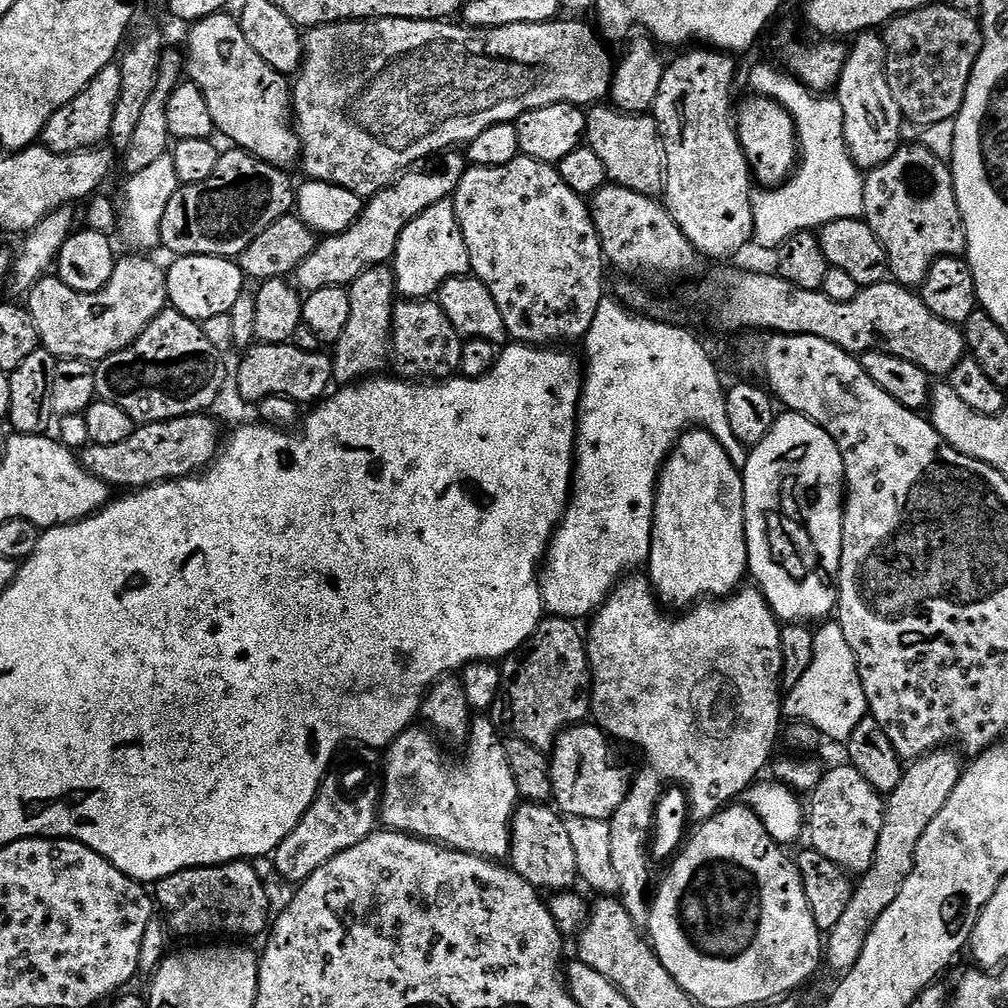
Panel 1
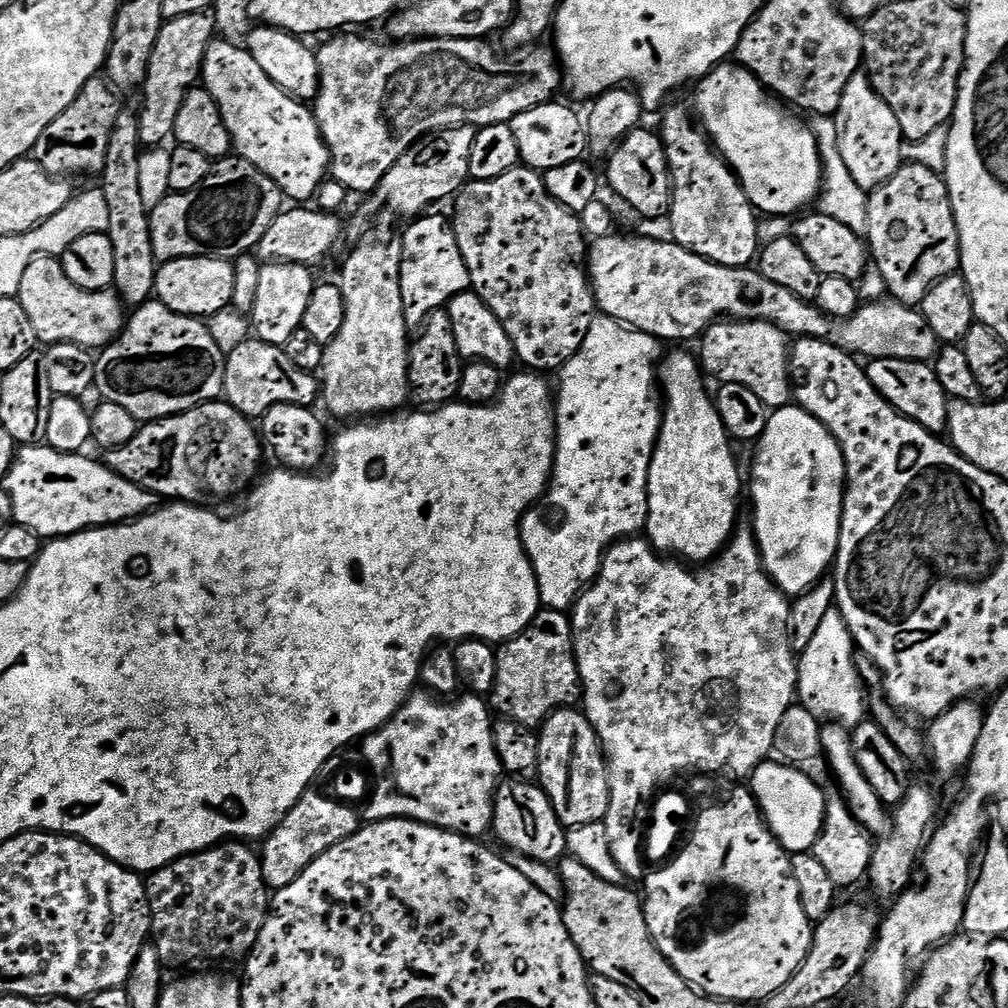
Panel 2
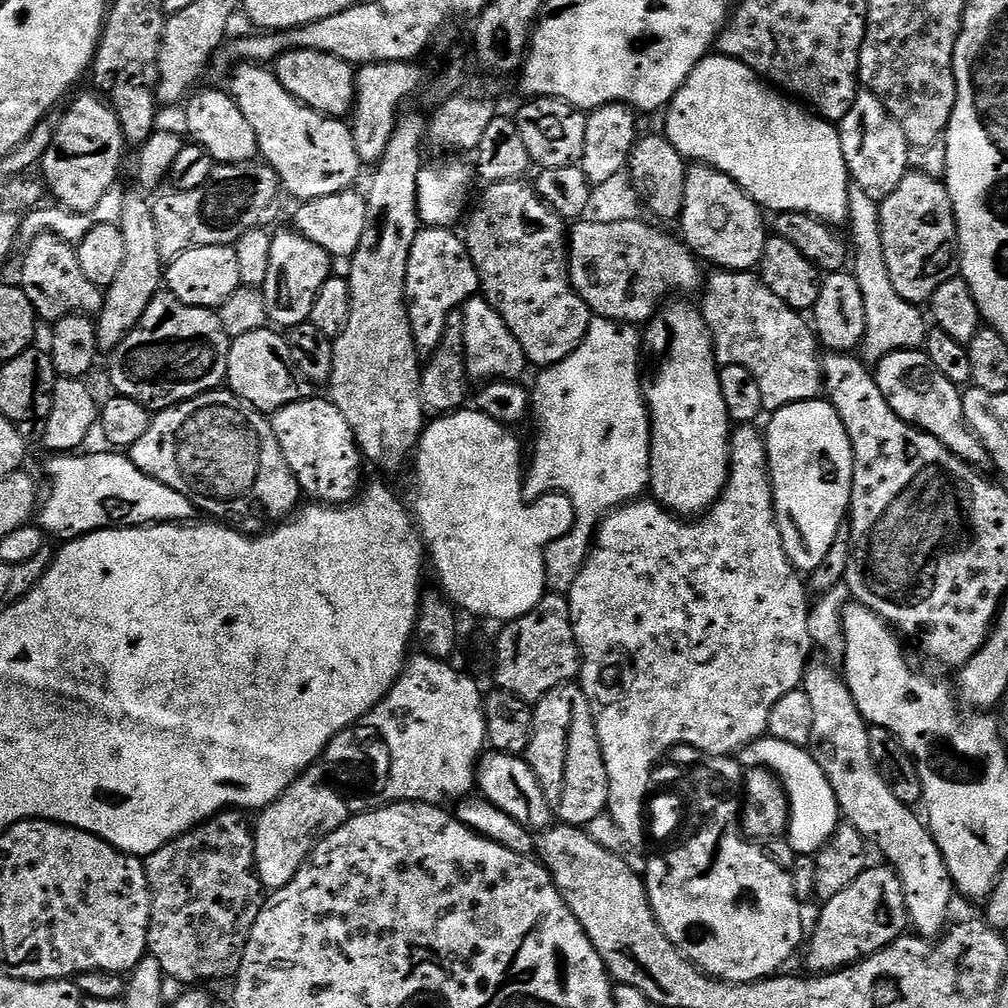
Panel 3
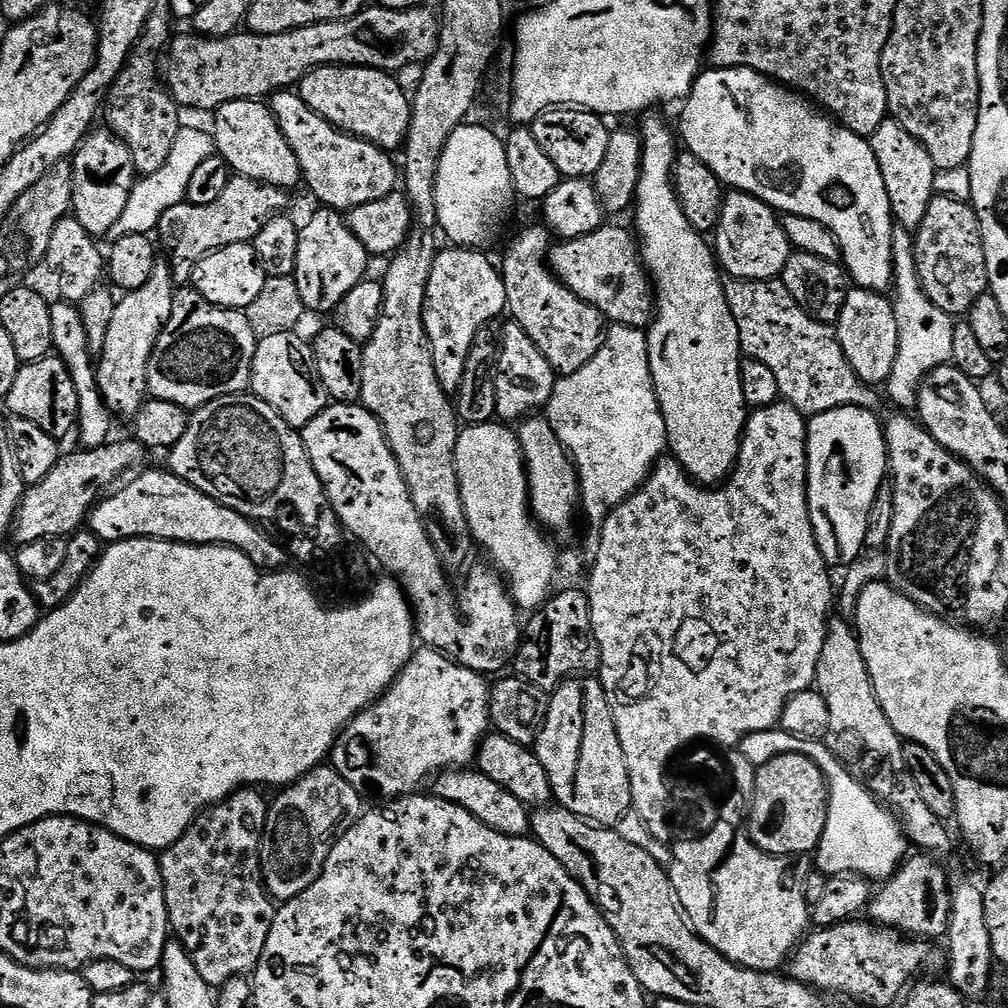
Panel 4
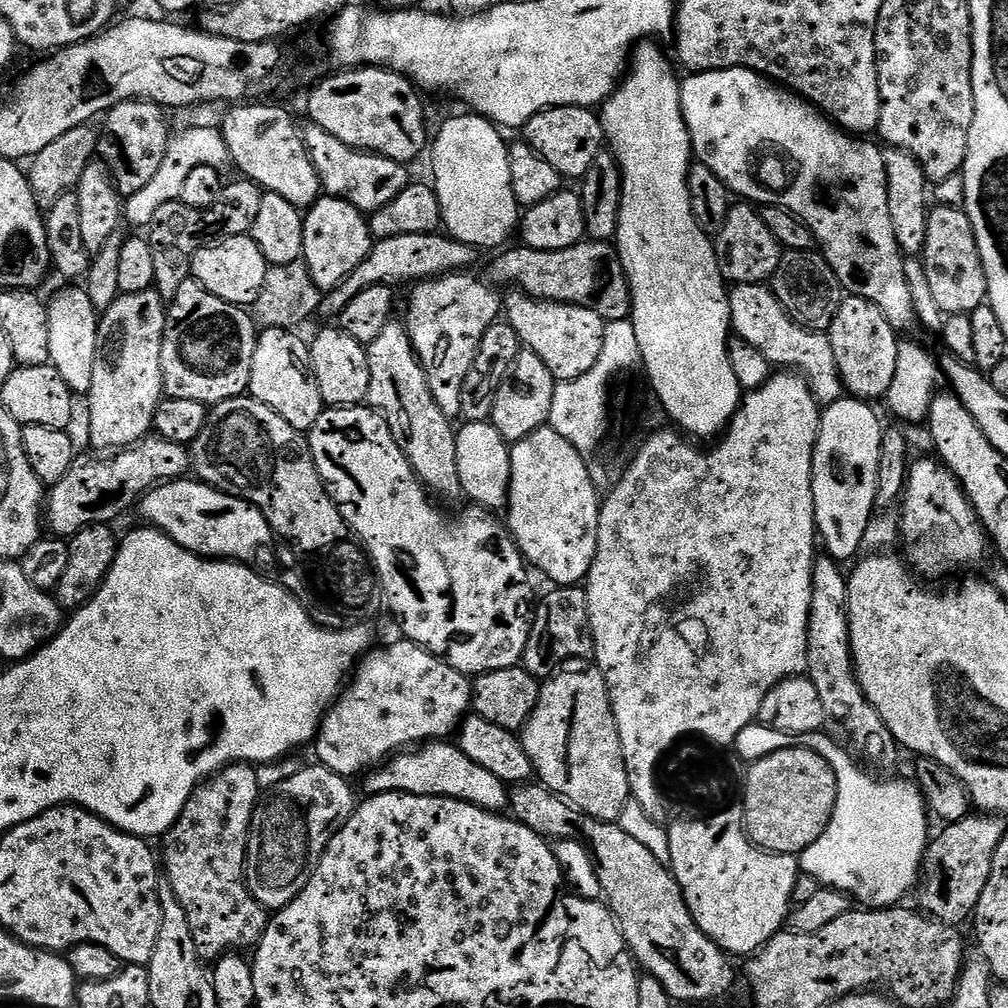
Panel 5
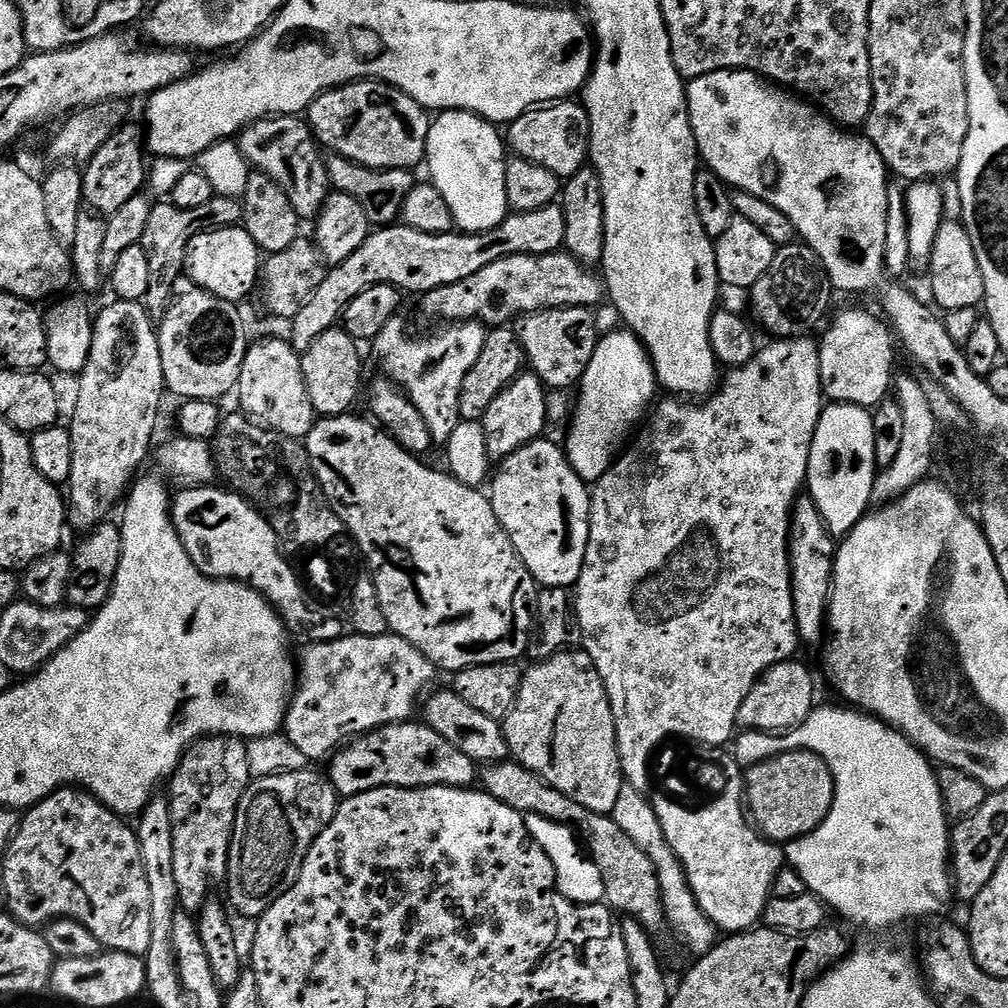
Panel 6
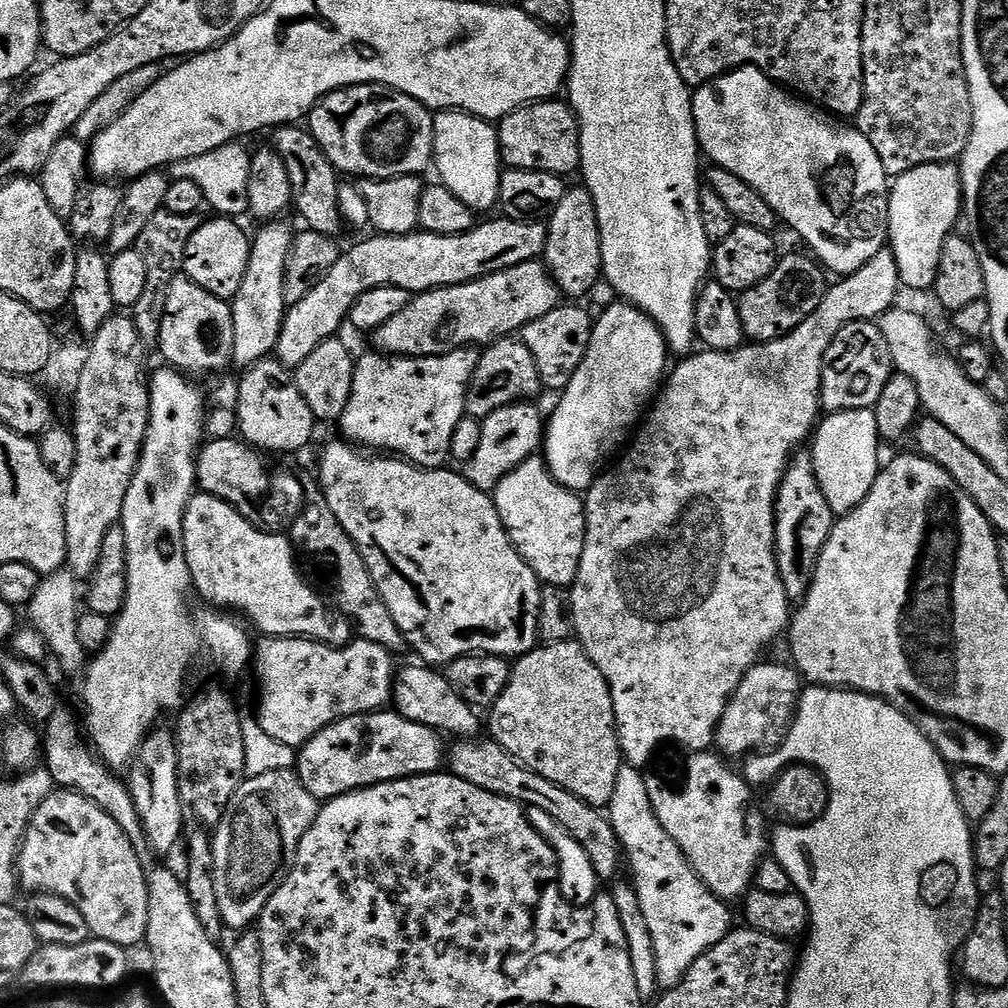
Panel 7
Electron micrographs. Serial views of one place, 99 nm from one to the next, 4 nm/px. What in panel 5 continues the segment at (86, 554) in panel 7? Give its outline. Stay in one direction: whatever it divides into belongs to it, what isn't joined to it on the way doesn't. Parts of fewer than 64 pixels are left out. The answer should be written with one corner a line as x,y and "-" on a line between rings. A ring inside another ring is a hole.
155,287
147,288
144,292
125,292
119,295
114,303
99,317
97,353
94,354
93,378
86,395
88,418
90,420
89,442
93,449
112,448
111,450
123,450
130,448
153,431
152,422
154,414
158,410
161,400
165,399
164,383
162,382
162,342
164,341
164,327
167,321
166,302
157,294

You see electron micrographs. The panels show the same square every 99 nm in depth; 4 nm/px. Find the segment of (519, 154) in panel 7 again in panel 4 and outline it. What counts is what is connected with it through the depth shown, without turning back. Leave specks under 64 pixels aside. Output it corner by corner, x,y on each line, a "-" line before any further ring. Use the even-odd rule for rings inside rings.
561,106
543,112
530,127
534,138
538,138
538,146
542,146
550,162
558,166
561,177
592,178
598,166
602,166
602,158
606,158
610,128
604,124
607,123
594,112
585,112
579,106

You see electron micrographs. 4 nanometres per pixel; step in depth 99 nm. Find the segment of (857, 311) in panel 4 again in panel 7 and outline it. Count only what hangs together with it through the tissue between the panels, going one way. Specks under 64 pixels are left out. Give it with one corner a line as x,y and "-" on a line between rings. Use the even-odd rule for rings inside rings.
859,320
846,326
838,338
834,338
820,375
820,395
824,398
840,396
838,408
841,412
875,409
877,402
884,397
884,387
893,376
890,346
883,337
879,323

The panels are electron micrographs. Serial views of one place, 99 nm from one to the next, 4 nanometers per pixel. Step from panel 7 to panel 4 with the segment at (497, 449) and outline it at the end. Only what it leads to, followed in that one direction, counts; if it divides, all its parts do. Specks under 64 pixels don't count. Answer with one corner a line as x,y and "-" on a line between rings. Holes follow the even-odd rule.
508,322
498,340
500,357
496,360
496,414
501,421
520,422
539,413
554,394
558,373
546,362
542,350
530,342
530,334
515,322

